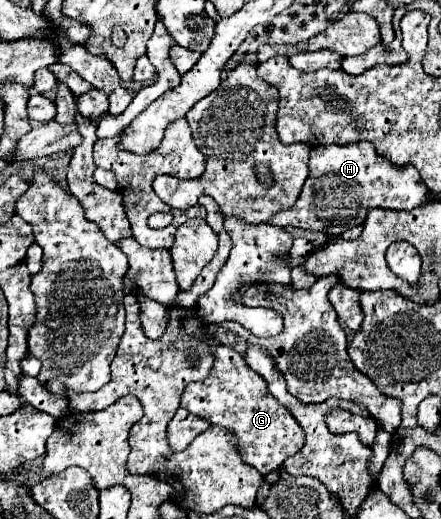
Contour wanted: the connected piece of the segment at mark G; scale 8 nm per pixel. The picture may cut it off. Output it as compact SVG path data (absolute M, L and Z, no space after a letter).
M219 345L215 351L211 375L205 381L189 383L185 387L181 407L201 419L207 419L211 425L231 431L239 441L241 459L263 475L279 469L283 461L297 453L303 445L305 433L295 417L271 393L267 393L265 379L251 367L243 367L243 357L225 345Z

